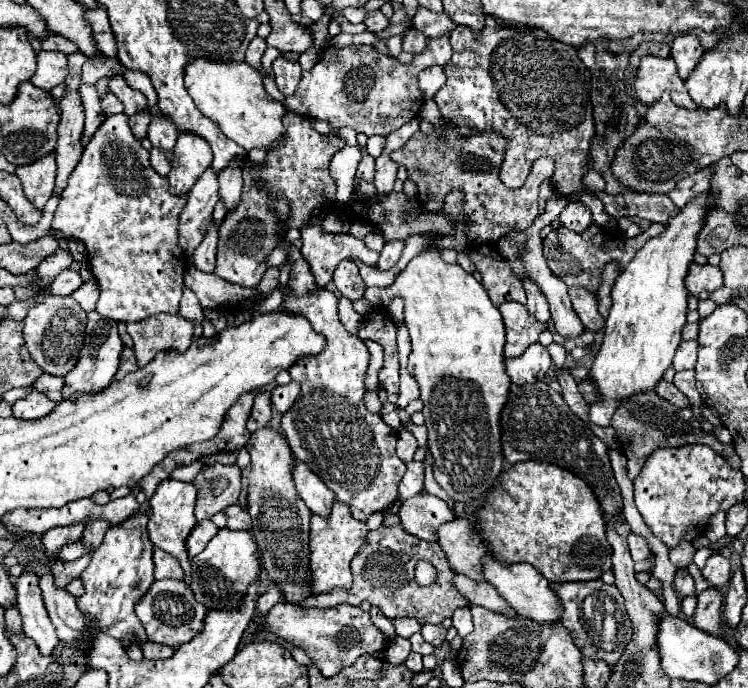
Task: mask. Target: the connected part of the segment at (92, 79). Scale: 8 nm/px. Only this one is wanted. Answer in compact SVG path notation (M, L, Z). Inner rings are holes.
M100 54L100 58L94 56L94 58L84 62L84 66L82 66L82 82L96 84L104 76L122 74L122 72L124 72L124 68L116 58L108 58L108 56Z

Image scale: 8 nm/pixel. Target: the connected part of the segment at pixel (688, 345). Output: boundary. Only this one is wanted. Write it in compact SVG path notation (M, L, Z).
M686 340L686 342L680 342L676 354L674 354L674 368L680 372L680 370L688 370L688 368L694 368L696 364L696 350L698 350L698 342L696 340Z

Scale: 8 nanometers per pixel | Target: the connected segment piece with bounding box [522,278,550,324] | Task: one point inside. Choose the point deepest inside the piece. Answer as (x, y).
(537, 306)

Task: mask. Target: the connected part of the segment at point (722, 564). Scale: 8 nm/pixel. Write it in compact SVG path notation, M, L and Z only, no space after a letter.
M712 554L706 562L706 568L702 570L702 576L708 580L710 586L722 588L730 580L730 562L722 554Z

